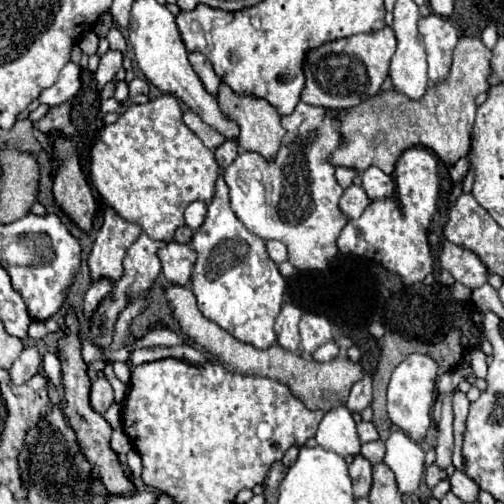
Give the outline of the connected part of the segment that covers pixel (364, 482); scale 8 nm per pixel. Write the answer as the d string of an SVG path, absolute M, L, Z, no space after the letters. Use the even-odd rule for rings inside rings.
M355 456L353 464L349 466L349 474L353 480L355 498L367 498L371 490L371 462L363 456Z

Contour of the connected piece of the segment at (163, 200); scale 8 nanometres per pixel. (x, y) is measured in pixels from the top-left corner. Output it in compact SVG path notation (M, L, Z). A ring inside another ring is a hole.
M163 94L147 104L129 104L129 108L119 116L115 124L101 130L99 138L91 148L91 182L101 194L101 198L115 208L115 212L137 222L153 240L173 240L173 232L183 226L183 210L195 200L209 200L213 196L213 186L217 172L221 170L215 162L213 150L209 150L181 120L179 100L171 94Z

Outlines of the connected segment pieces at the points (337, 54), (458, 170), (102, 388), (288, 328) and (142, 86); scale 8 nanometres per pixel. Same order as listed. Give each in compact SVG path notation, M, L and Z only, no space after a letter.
M385 26L375 34L355 34L351 38L335 40L311 50L303 66L307 78L301 96L303 102L331 110L347 110L363 100L373 98L387 78L389 60L395 52L395 46L395 34L389 26Z
M467 156L461 158L459 162L456 162L449 168L450 177L455 184L459 184L467 176L467 172L469 172L469 158Z
M97 378L95 382L91 382L89 400L91 400L91 408L99 414L103 414L113 404L113 388L107 378Z
M287 302L281 308L281 314L277 316L277 322L275 322L277 342L291 352L297 352L297 348L299 348L299 320L301 320L301 316L303 316L303 310L297 304Z
M133 78L133 80L129 82L129 98L137 96L137 94L147 94L147 92L149 92L149 84L147 84L145 80Z

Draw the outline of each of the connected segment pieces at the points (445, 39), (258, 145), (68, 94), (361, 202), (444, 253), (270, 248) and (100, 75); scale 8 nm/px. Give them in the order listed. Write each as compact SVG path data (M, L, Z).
M433 12L425 18L419 18L419 32L423 36L427 52L429 82L433 86L441 84L449 76L449 68L453 64L453 50L457 46L459 34L447 18Z
M221 82L221 86L219 86L217 102L219 102L221 110L239 124L239 128L241 128L241 134L237 138L239 146L245 148L245 150L251 150L251 152L259 152L267 160L273 160L273 156L277 154L277 148L281 146L281 136L285 134L285 130L281 126L279 112L267 100L263 100L263 98L243 96L243 94L233 92L225 82Z
M67 62L59 72L57 82L41 92L39 102L47 106L57 106L61 102L71 100L79 92L79 88L81 88L81 66Z
M349 186L345 190L345 194L341 196L341 210L349 216L349 218L359 218L363 214L363 210L371 204L373 200L367 196L367 192L361 186Z
M451 242L441 244L439 266L443 270L447 270L457 282L465 284L471 290L487 282L485 264L481 264L481 260L473 252L465 250L465 248L459 248Z
M269 240L269 242L267 242L267 252L269 252L269 258L271 258L275 264L281 264L281 262L287 260L287 248L285 248L281 242Z
M109 50L107 54L101 56L101 62L99 62L99 68L95 72L95 80L97 80L97 86L103 88L105 84L109 84L117 70L121 68L121 62L123 62L123 54L121 52L115 52L115 50Z

